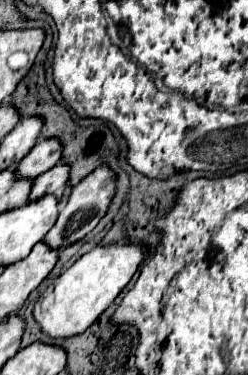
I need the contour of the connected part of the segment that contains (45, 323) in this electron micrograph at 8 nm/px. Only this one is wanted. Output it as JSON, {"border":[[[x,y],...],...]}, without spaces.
{"border":[[[132,242],[114,246],[96,246],[64,270],[34,304],[34,320],[50,338],[72,338],[82,334],[114,302],[114,298],[132,280],[144,258],[144,248]]]}

